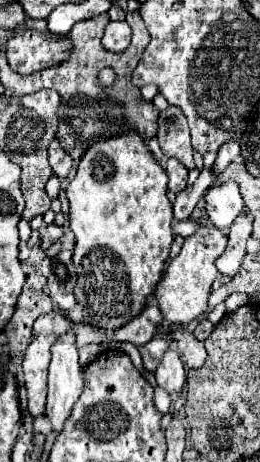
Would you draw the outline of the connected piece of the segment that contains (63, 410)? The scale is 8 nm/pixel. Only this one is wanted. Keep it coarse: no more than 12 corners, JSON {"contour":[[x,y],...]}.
{"contour":[[74,335],[52,347],[46,417],[62,433],[82,393]]}

